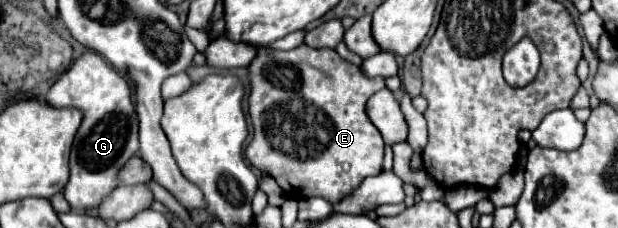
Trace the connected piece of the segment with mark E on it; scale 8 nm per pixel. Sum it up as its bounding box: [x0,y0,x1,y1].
[245,45,385,205]

